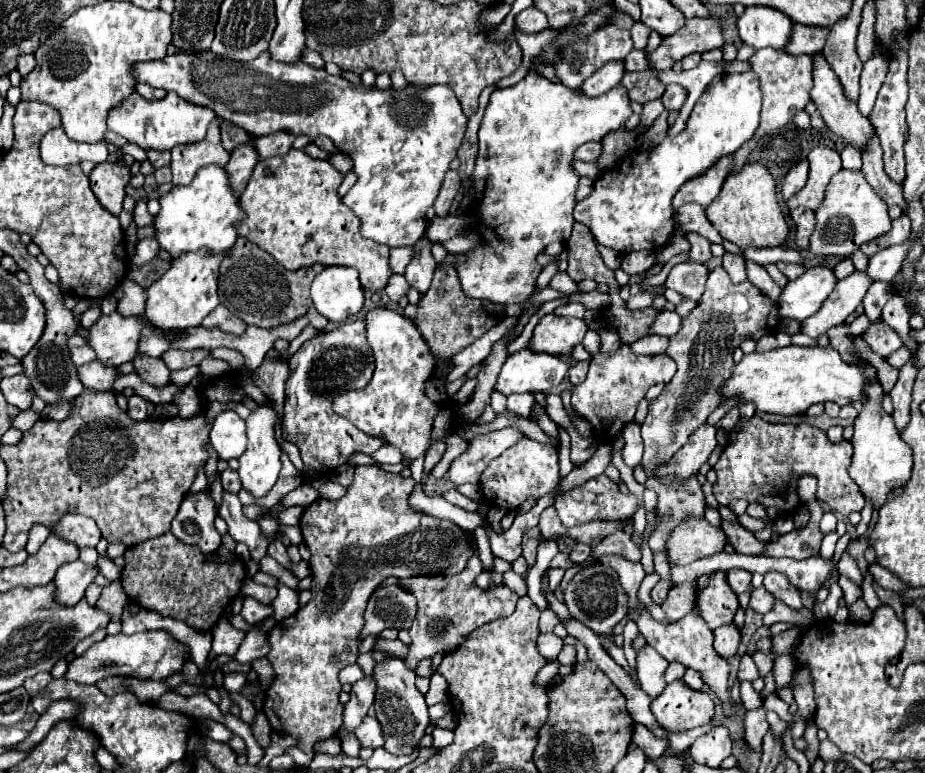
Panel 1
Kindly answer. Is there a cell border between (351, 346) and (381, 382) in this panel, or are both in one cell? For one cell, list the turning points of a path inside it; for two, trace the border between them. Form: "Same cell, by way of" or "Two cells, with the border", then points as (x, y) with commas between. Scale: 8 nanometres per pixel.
Two cells, with the border (364, 319), (368, 344), (372, 347), (374, 353), (375, 370), (372, 379), (365, 388), (355, 389), (352, 392), (345, 392), (340, 395)

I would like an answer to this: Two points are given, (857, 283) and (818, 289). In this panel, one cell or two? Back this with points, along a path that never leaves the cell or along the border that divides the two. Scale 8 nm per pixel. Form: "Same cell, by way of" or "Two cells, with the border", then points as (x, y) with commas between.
Two cells, with the border (802, 323), (812, 314), (818, 312), (824, 300), (828, 299), (829, 293), (832, 293), (837, 280)

